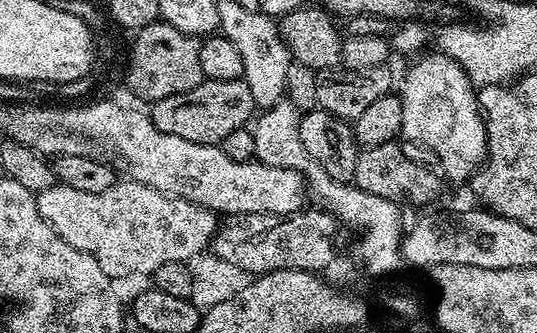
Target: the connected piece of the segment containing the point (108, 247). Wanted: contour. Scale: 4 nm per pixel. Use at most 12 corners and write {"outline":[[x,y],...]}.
{"outline":[[132,180],[54,184],[39,216],[114,280],[187,263],[208,206]]}

